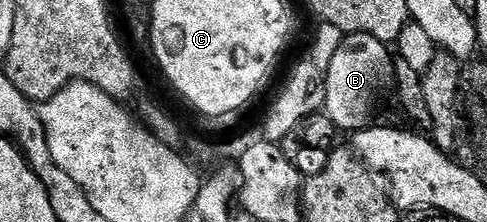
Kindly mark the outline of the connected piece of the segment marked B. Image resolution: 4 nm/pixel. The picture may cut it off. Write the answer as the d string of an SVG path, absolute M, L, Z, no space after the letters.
M364 33L346 34L337 47L333 59L329 59L329 67L325 71L325 103L323 109L329 119L333 119L336 130L354 131L368 128L372 124L371 116L375 113L375 104L386 89L395 84L395 67L393 53L388 42L373 39L373 35Z

